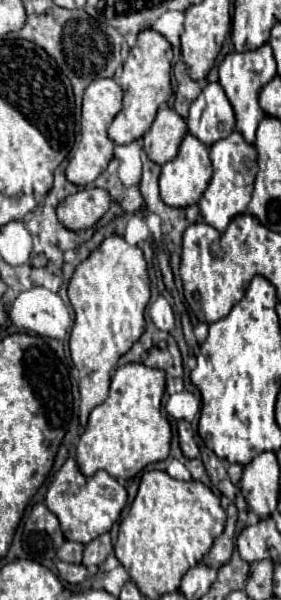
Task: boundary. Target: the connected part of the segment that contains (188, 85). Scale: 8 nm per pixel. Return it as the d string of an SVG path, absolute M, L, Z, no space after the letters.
M182 60L176 62L174 66L174 76L178 80L178 88L176 88L176 100L174 100L174 110L182 116L182 118L188 118L188 108L192 104L192 100L202 92L200 84L194 82L188 72L186 72L186 66Z

